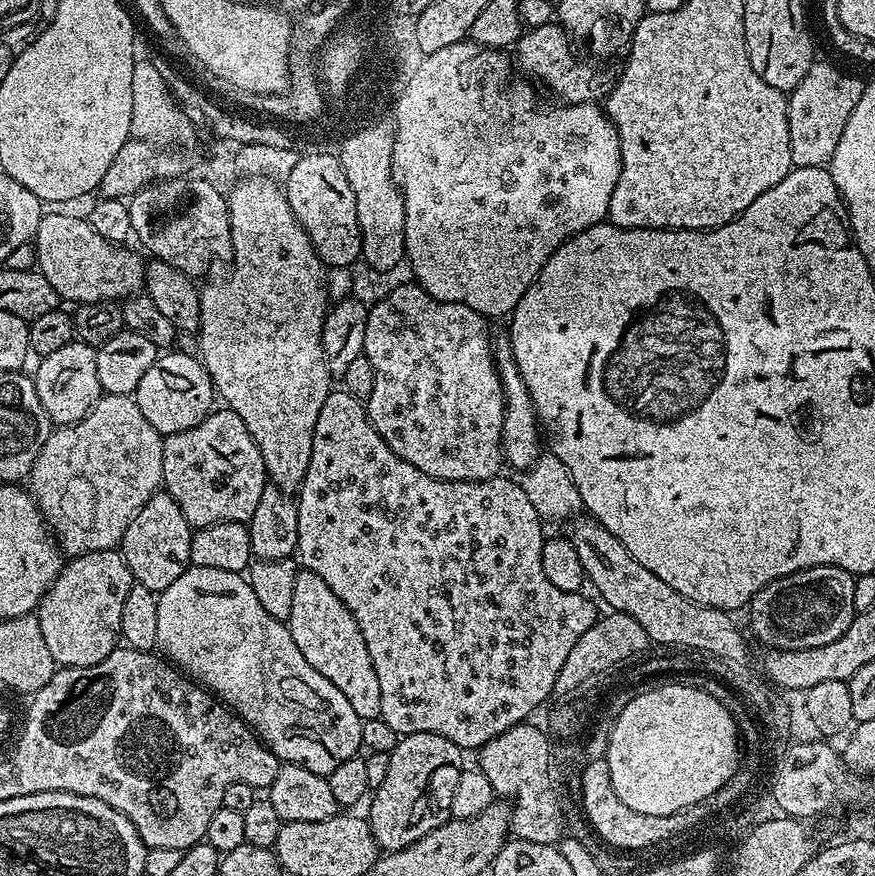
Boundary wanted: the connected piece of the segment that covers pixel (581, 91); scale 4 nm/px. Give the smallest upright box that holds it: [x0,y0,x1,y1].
[514,22,617,104]

